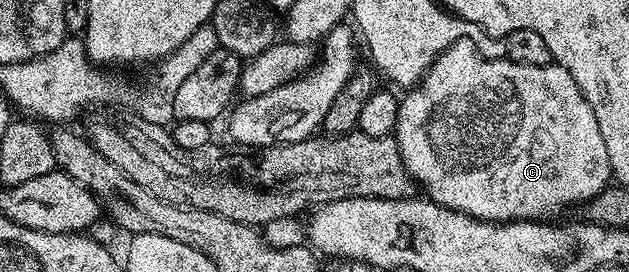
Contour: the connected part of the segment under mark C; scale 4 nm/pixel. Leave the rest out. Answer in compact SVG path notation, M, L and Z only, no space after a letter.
M460 39L455 41L442 55L429 66L429 71L412 89L404 92L400 100L401 108L397 118L395 138L399 145L399 153L403 157L403 165L409 170L409 176L414 184L421 187L426 196L434 203L449 207L452 211L462 211L475 219L488 223L515 223L518 221L549 221L560 211L568 207L584 205L593 199L600 191L604 191L611 183L607 145L603 145L603 133L599 133L599 121L595 121L595 109L583 97L579 85L575 85L575 77L567 73L565 67L558 63L547 65L523 65L513 63L508 57L503 59L488 59L477 54L474 40Z

